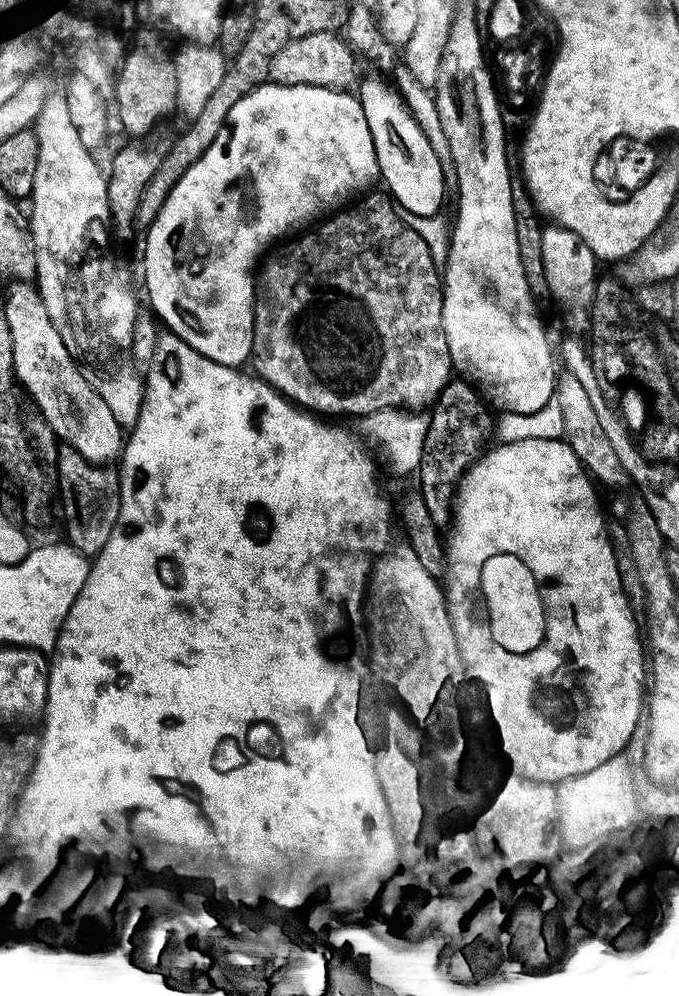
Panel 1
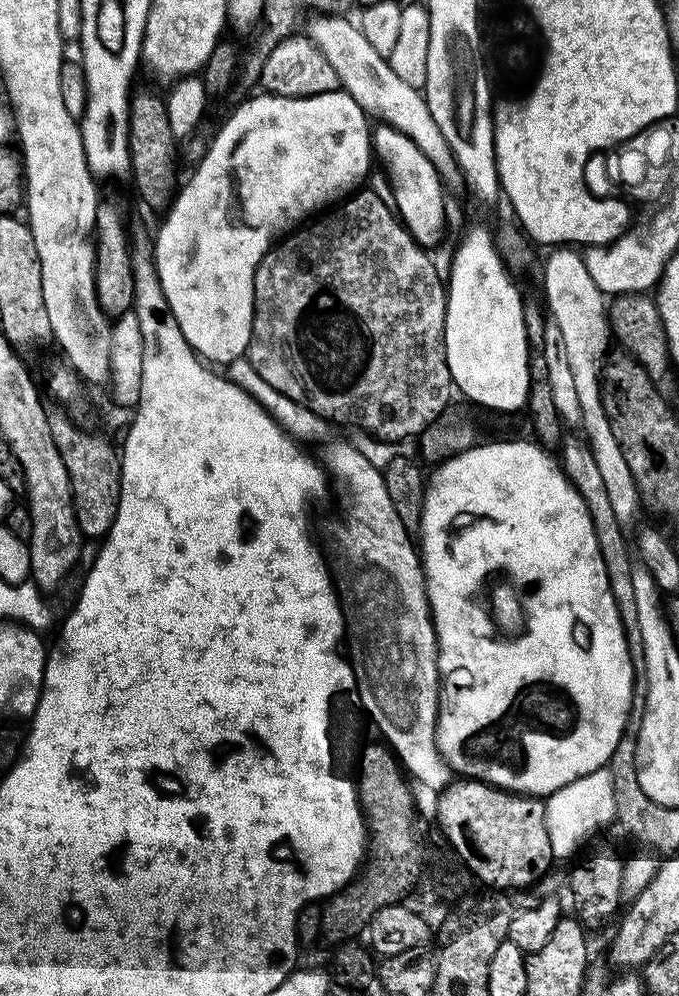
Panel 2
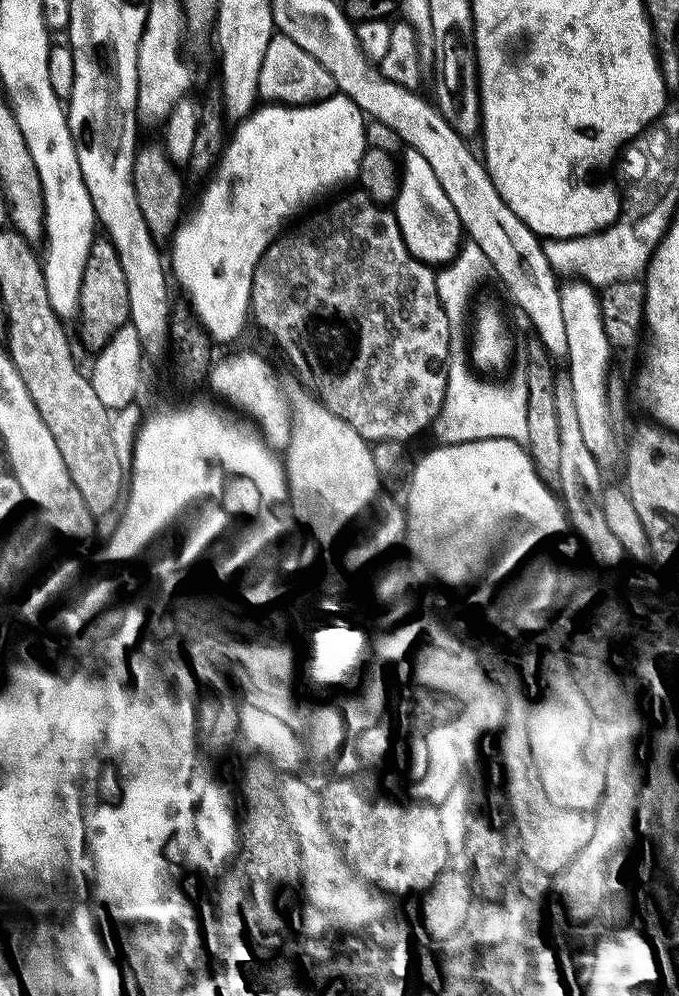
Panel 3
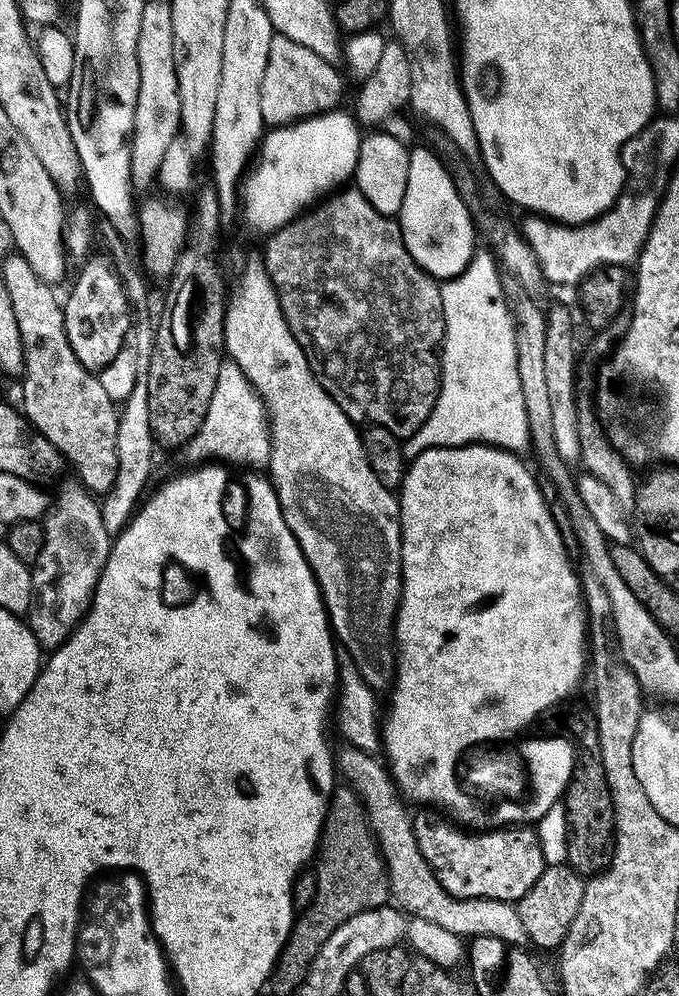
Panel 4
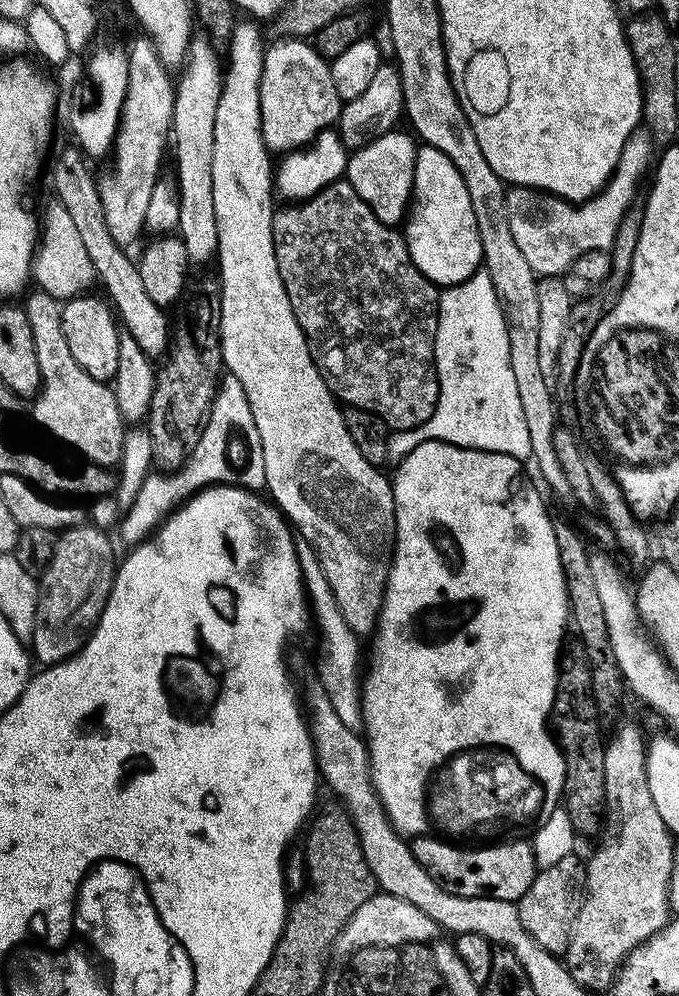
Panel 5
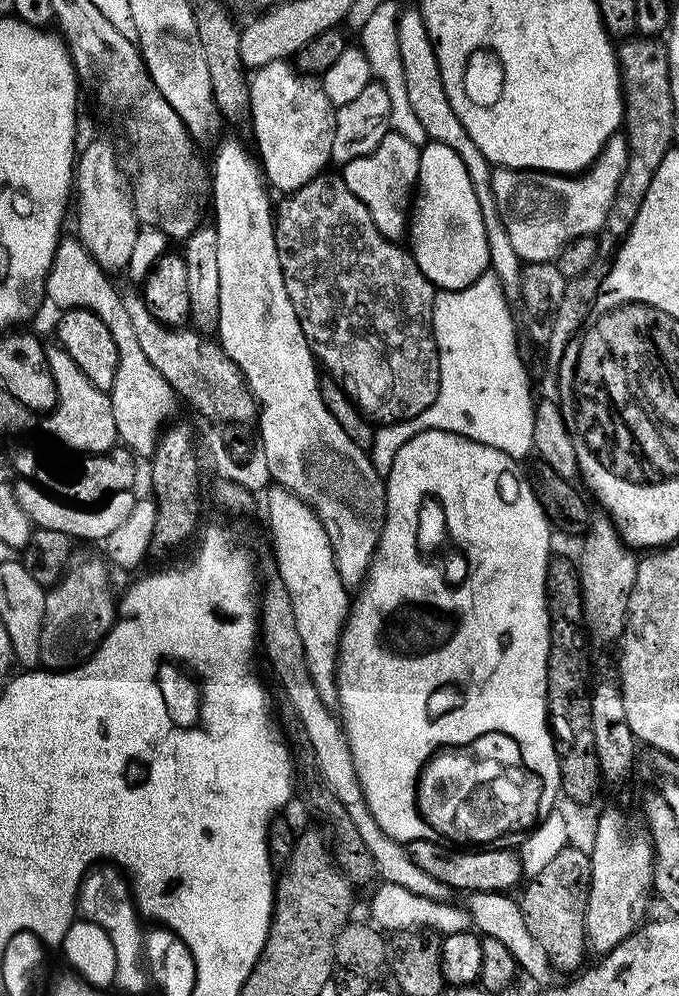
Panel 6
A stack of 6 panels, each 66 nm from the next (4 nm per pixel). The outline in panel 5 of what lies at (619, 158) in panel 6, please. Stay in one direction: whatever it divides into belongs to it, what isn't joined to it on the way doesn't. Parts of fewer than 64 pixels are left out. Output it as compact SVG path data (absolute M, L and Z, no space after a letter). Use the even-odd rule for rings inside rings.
M633 134L624 143L616 172L607 186L583 203L562 200L538 188L512 186L507 189L505 210L510 233L537 277L563 277L579 256L587 252L604 252L615 245L620 223L633 207L636 183L647 168L649 171L648 155L652 148L654 144L651 139L643 140L640 134Z

